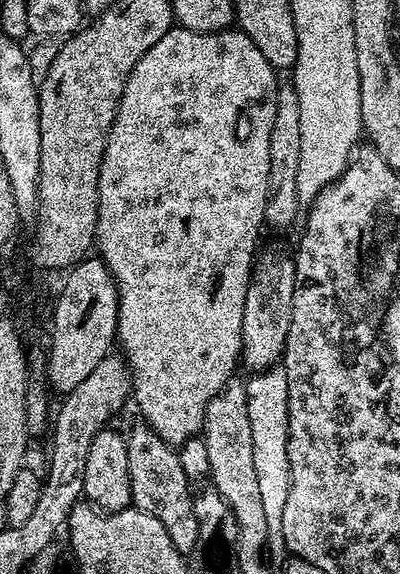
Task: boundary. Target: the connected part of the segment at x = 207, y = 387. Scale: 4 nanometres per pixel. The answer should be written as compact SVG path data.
M175 26L168 33L164 33L164 37L160 37L160 41L156 41L156 45L152 45L152 49L148 49L148 53L144 53L144 57L140 57L140 61L136 61L136 65L124 85L124 93L118 102L114 124L106 138L104 157L98 170L98 230L96 232L96 251L102 262L110 270L110 276L118 287L118 332L116 334L116 343L119 348L122 346L120 354L126 360L126 365L130 369L132 403L138 406L139 413L146 418L143 419L145 426L153 429L164 442L170 444L175 449L187 443L188 440L195 438L205 428L208 405L214 397L226 388L226 384L235 378L234 370L240 367L244 301L248 297L248 285L250 284L256 262L256 250L254 251L254 246L257 245L258 234L261 233L262 227L264 228L264 224L266 223L266 198L270 192L268 189L268 165L270 164L268 141L272 137L272 121L276 121L276 101L278 100L278 89L280 86L280 80L277 78L279 79L279 76L276 74L274 66L267 61L264 53L260 53L260 49L256 49L256 45L252 45L252 37L248 37L242 30L227 29L224 31L213 31L212 33L200 33L199 31L189 31L187 27Z

